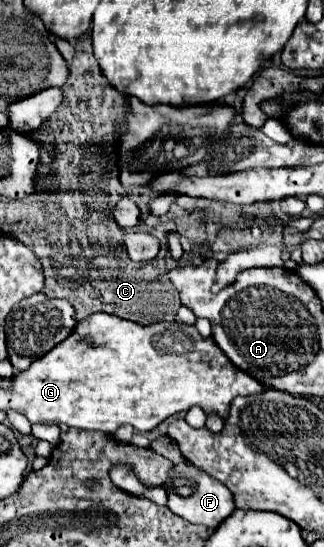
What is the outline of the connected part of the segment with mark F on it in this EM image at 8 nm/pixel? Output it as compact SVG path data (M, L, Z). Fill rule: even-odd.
M191 462L175 464L167 476L167 482L163 484L167 496L169 496L169 510L181 518L185 518L191 524L203 524L209 530L215 530L233 510L233 494L225 488L223 482L217 478L211 478L205 470L193 466Z

